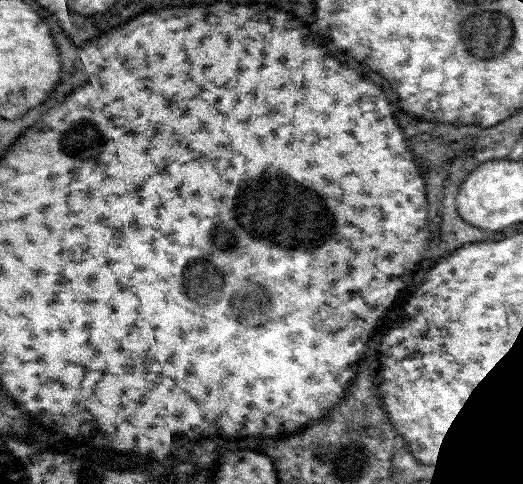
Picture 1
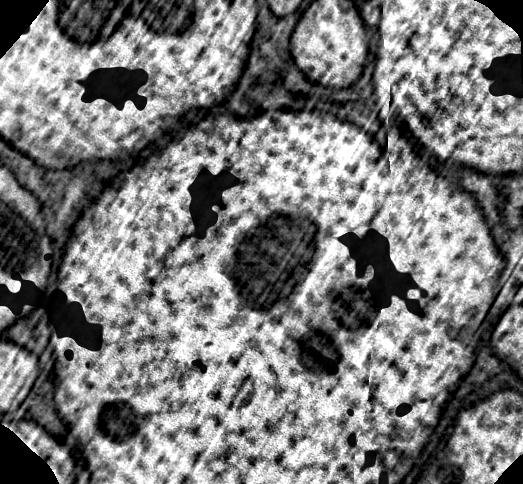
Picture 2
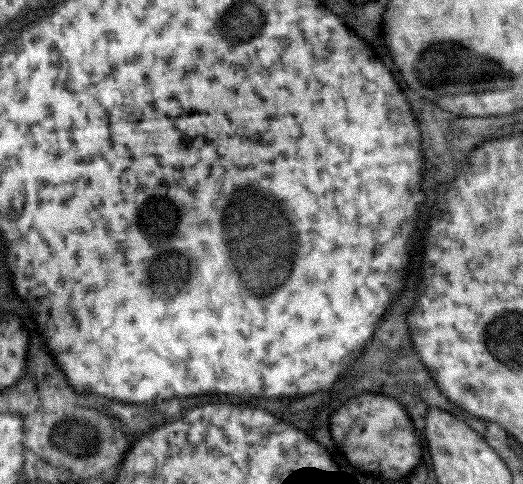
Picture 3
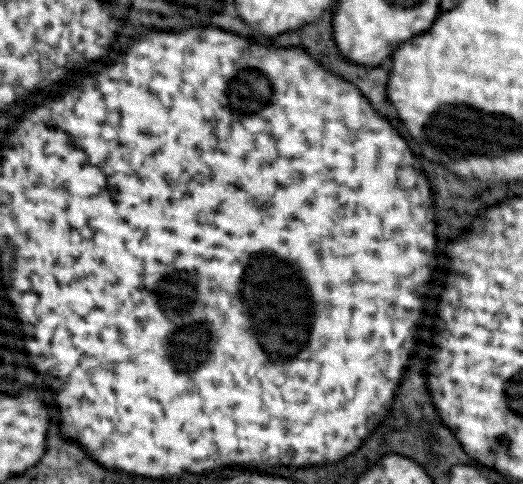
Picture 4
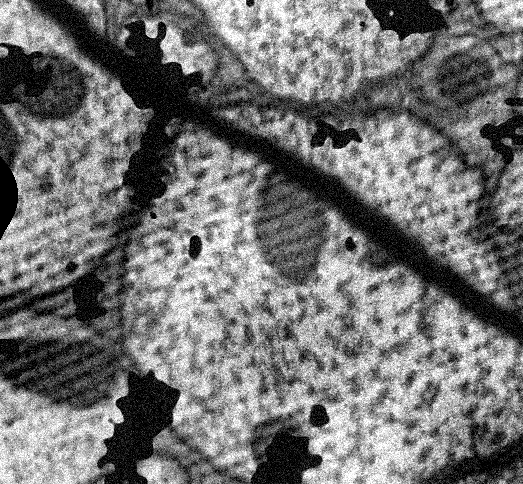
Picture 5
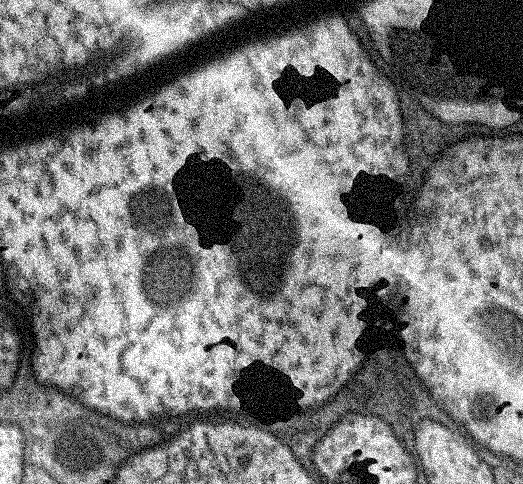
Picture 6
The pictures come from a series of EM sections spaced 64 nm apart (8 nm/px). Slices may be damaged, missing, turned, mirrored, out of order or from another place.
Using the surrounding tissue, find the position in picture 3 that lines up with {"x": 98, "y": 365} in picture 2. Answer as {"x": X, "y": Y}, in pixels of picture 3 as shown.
{"x": 303, "y": 46}

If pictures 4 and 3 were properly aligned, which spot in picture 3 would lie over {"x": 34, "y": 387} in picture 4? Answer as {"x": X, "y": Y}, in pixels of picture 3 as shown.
{"x": 11, "y": 306}

